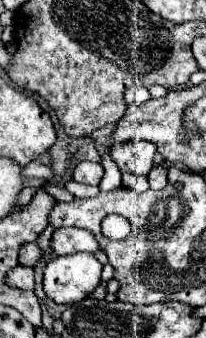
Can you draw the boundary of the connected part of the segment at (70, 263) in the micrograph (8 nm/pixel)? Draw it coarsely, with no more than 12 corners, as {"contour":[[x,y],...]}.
{"contour":[[93,254],[57,256],[43,290],[55,304],[75,304],[101,282]]}

